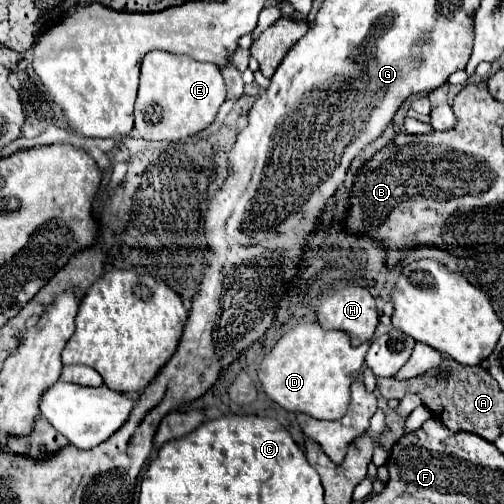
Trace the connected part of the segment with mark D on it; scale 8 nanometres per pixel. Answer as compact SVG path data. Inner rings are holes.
M300 323L284 333L258 367L264 393L286 411L308 413L310 417L336 421L348 411L350 385L358 377L370 343L352 347L344 331L326 331L318 323Z

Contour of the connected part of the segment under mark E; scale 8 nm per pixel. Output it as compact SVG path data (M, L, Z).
M150 51L142 59L140 89L134 109L134 131L146 141L178 141L204 131L224 103L226 87L214 63L200 63L186 55Z

